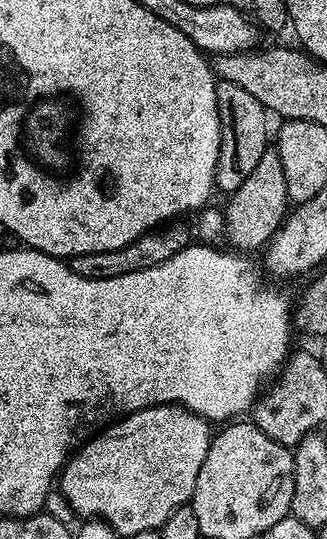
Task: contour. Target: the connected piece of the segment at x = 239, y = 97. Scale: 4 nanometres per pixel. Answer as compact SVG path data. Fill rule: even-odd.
M218 80L217 106L219 107L219 123L221 124L221 142L219 143L219 163L215 167L216 188L228 195L239 191L239 187L247 180L247 175L263 159L267 146L271 141L271 129L265 122L267 110L261 106L255 95L243 91L239 83Z

